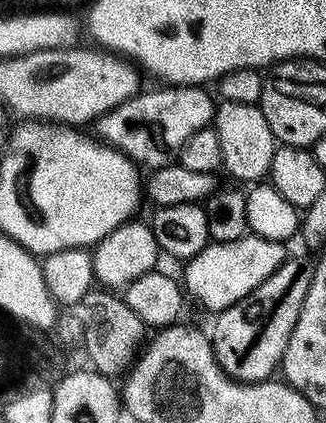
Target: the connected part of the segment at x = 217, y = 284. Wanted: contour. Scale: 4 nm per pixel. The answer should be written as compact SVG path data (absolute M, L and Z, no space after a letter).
M250 234L241 237L237 242L208 243L201 254L186 261L184 268L187 269L181 275L186 295L190 299L192 296L201 307L208 308L211 314L223 312L257 290L283 265L289 256L285 249L283 244Z

